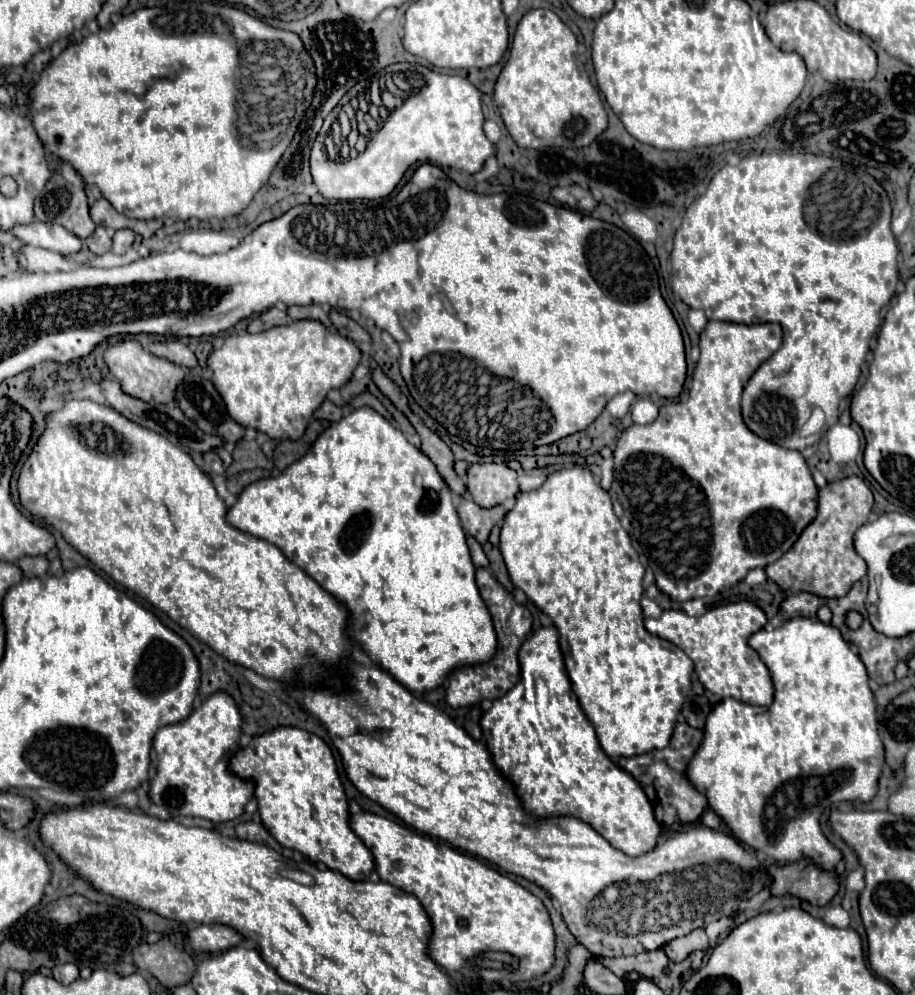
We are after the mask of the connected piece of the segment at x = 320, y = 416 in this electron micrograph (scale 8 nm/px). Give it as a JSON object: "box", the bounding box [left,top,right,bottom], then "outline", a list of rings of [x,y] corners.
{"box":[313,402,341,422],"outline":[[[323,402],[321,404],[321,408],[313,414],[317,420],[327,420],[327,422],[339,422],[341,420],[341,408],[339,406],[335,406],[335,404],[331,404],[331,402]]]}

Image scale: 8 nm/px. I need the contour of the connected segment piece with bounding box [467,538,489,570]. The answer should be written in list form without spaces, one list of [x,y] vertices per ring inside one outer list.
[[[469,538],[469,540],[467,540],[467,544],[469,544],[469,550],[471,550],[471,558],[473,558],[475,566],[489,570],[489,560],[485,558],[485,554],[483,554],[483,548],[477,544],[477,540]]]

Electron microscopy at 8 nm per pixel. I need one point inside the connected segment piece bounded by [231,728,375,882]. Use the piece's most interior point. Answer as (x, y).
(302, 801)

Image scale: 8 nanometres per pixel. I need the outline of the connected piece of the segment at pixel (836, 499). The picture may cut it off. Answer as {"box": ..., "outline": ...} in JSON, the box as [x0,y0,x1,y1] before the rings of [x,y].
{"box":[765,476,873,598],"outline":[[[849,476],[821,488],[817,518],[803,530],[797,544],[793,544],[785,556],[765,568],[769,580],[787,592],[805,590],[823,598],[845,596],[849,588],[867,574],[865,560],[853,548],[853,534],[867,522],[871,508],[873,494],[857,476]]]}

